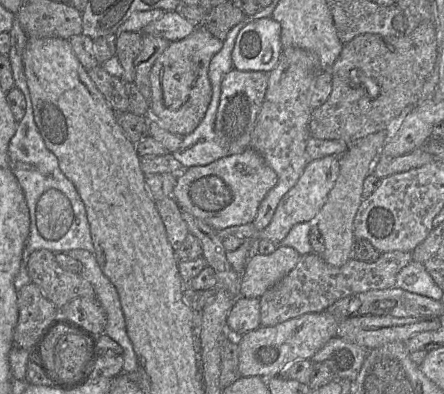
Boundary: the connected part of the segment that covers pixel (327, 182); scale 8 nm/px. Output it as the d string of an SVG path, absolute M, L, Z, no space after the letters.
M329 155L311 160L305 167L297 183L282 197L274 216L267 227L258 231L254 224L245 224L217 230L217 235L223 240L229 235L242 239L267 239L278 244L287 236L289 231L298 223L314 223L328 195L338 178L340 171L340 156Z

